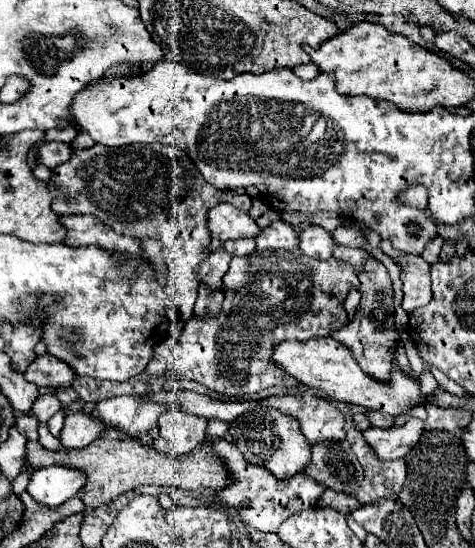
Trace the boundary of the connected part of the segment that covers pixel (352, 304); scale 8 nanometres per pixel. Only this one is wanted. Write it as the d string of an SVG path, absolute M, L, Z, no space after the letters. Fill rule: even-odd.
M352 288L352 291L350 291L350 293L348 293L348 297L346 297L346 303L344 303L344 307L346 307L346 313L348 313L348 319L350 319L350 321L352 321L354 313L357 312L360 299L360 291L357 288Z

